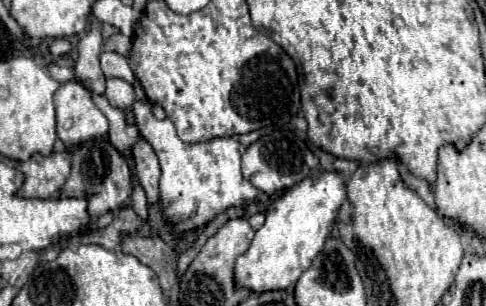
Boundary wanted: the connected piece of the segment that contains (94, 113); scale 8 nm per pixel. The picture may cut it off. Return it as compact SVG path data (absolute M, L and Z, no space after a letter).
M68 81L54 93L58 137L66 147L102 137L108 131L108 119L94 105L92 93L78 81Z

